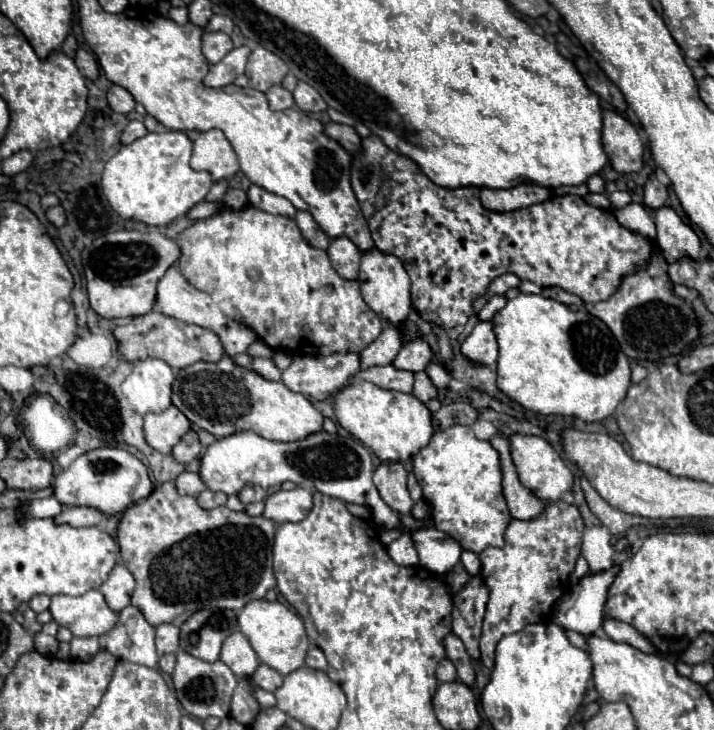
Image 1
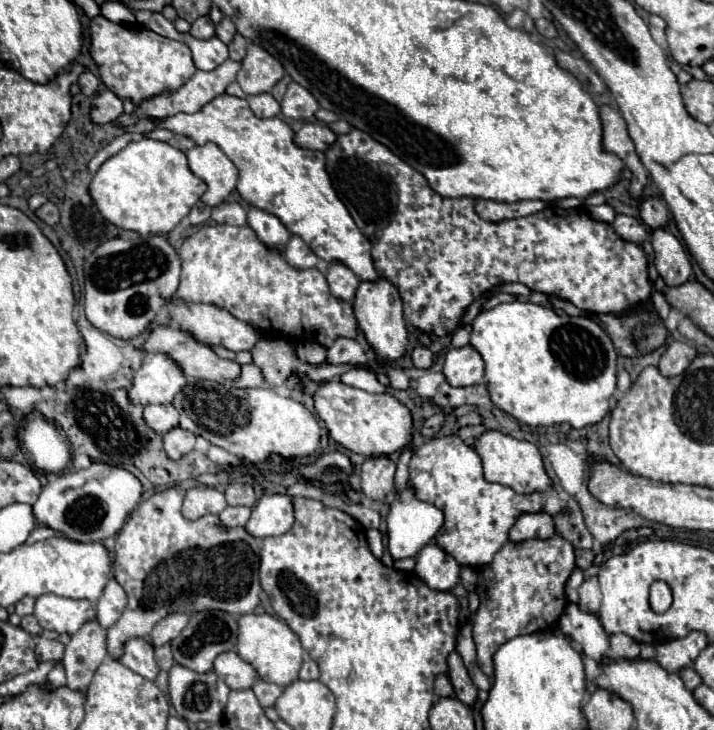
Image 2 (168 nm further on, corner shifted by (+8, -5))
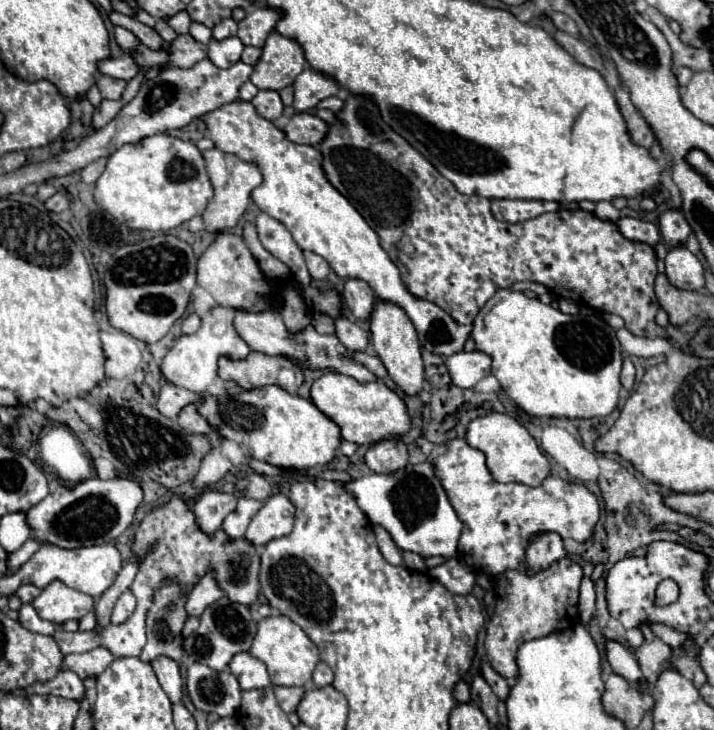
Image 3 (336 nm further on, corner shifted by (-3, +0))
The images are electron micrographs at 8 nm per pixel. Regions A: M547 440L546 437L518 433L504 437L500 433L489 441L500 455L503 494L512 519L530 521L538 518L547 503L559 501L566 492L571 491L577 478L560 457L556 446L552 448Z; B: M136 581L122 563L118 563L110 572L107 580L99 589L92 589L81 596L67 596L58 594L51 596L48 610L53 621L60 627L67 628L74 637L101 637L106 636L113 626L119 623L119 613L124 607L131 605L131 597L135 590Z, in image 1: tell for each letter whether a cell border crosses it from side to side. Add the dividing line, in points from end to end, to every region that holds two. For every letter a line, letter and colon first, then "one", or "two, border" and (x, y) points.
A: two, border (507, 437), (509, 454), (515, 467), (517, 478), (537, 497), (547, 502)
B: two, border (99, 589), (106, 604), (118, 613)

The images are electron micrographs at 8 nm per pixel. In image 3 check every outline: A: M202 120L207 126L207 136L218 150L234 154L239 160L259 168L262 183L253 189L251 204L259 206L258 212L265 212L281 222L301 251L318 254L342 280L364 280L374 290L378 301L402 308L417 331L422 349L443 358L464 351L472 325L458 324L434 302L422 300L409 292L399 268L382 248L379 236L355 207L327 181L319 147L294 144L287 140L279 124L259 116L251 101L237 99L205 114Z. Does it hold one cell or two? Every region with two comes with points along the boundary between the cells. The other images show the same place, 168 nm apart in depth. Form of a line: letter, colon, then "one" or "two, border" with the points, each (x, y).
A: one

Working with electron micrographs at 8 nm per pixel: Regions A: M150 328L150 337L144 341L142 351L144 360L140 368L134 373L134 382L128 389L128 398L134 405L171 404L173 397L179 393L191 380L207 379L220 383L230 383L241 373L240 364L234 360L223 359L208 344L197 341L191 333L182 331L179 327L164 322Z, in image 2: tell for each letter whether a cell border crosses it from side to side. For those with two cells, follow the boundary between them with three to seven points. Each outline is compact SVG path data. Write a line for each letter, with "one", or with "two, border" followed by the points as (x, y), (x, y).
A: two, border (145, 355), (153, 352), (166, 354), (189, 381)

